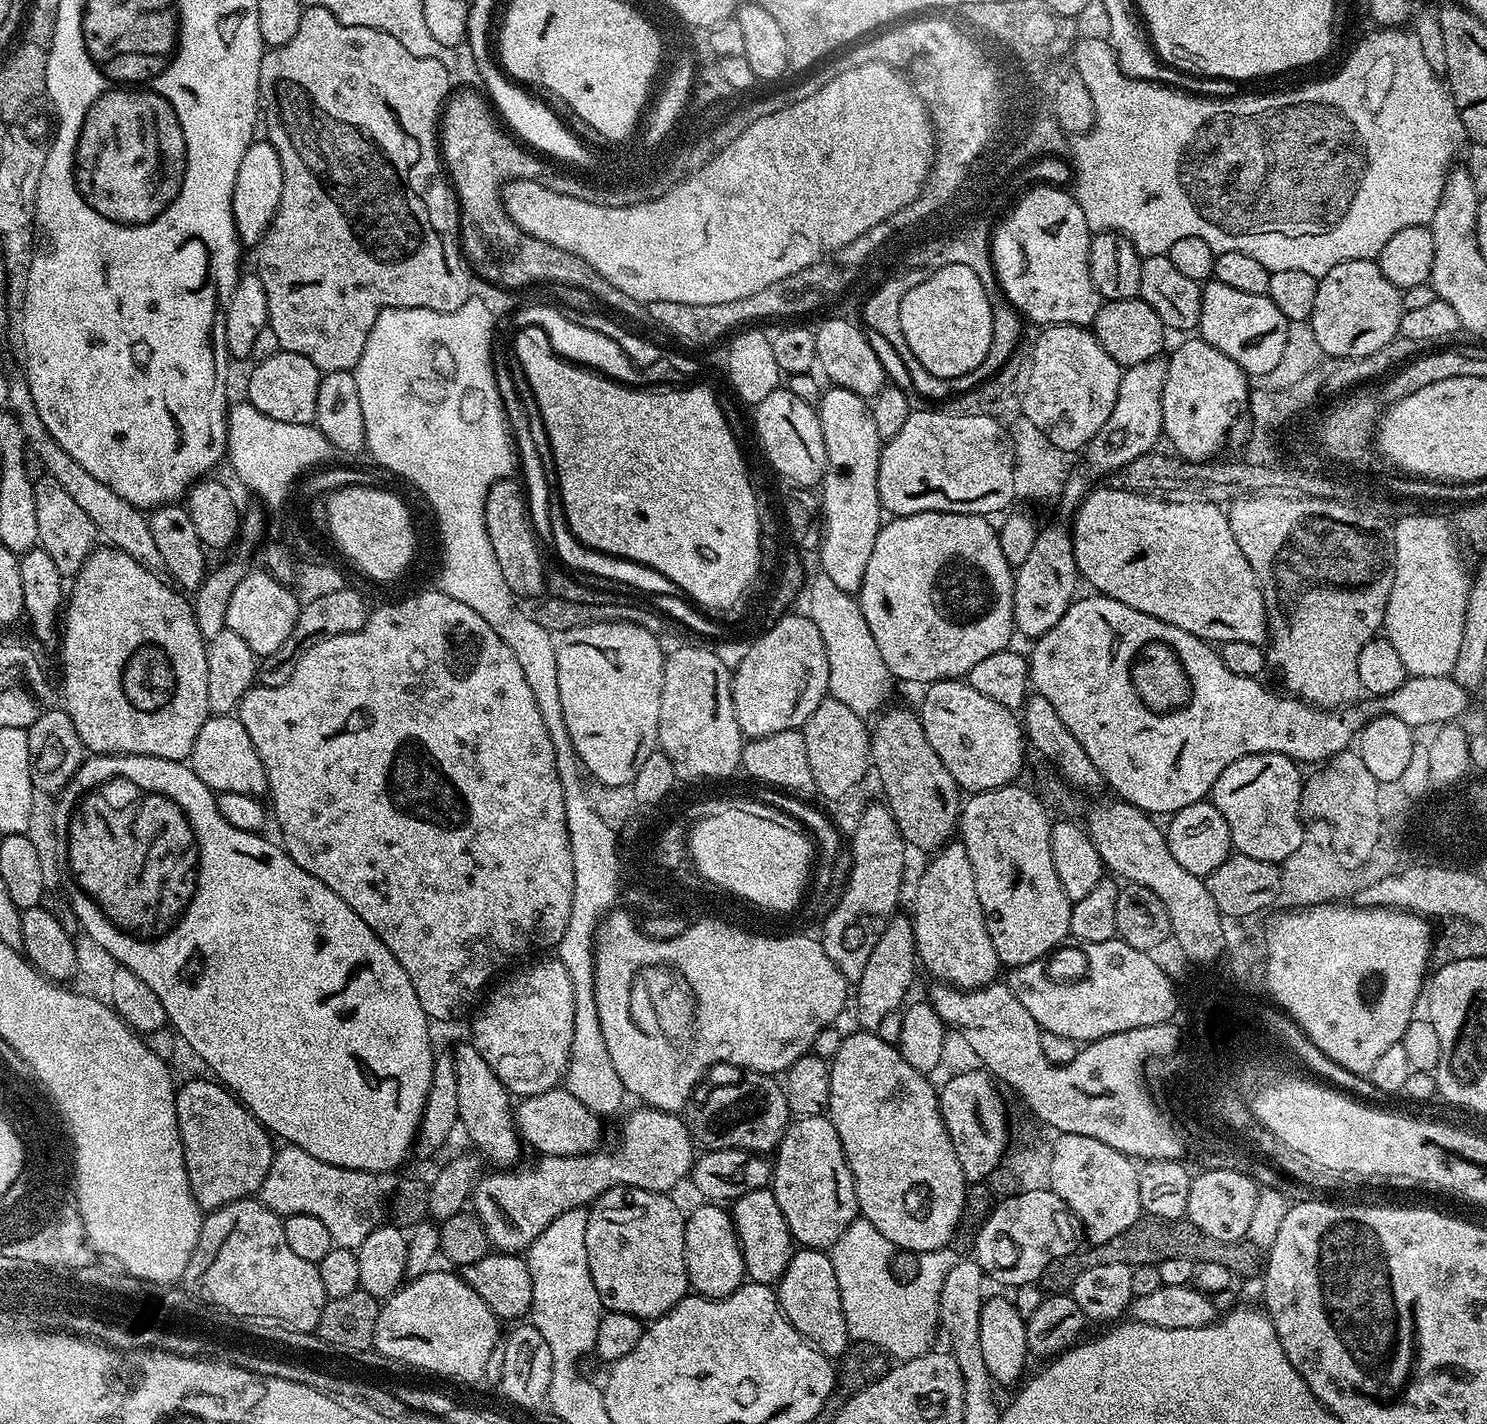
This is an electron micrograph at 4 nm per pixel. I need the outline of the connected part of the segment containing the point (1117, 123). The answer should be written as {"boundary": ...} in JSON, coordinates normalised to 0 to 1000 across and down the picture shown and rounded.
{"boundary":[[[929,20],[921,23],[919,27],[907,38],[904,48],[894,56],[877,59],[870,65],[858,65],[856,67],[848,66],[828,70],[800,67],[793,61],[782,62],[780,58],[761,56],[753,48],[744,27],[740,26],[739,28],[737,25],[724,27],[722,31],[722,48],[728,53],[730,63],[737,67],[737,78],[741,79],[741,88],[735,96],[732,96],[731,100],[727,100],[725,105],[726,139],[724,142],[725,145],[728,145],[728,150],[730,150],[732,160],[735,164],[753,163],[760,167],[767,181],[782,180],[794,167],[808,167],[815,177],[833,176],[835,178],[841,178],[841,181],[849,184],[853,191],[876,190],[878,192],[887,195],[906,183],[925,183],[929,173],[932,173],[932,170],[935,170],[940,162],[946,162],[946,159],[962,158],[972,131],[972,125],[978,115],[976,106],[979,101],[976,98],[985,98],[983,83],[972,57],[963,48],[962,44],[959,44],[959,38],[956,38],[956,29],[954,29],[952,22]]]}

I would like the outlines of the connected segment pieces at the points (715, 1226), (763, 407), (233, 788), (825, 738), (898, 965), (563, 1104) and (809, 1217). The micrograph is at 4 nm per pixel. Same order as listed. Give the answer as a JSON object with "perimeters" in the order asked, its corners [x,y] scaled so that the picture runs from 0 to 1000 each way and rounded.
{"perimeters":[[[[471,844],[465,852],[462,852],[460,857],[460,883],[465,907],[469,910],[474,910],[478,913],[485,913],[494,906],[496,906],[501,901],[500,881],[498,877],[498,870],[495,869],[495,862],[492,860],[492,855],[489,848],[482,844]]],[[[529,272],[521,272],[515,279],[512,279],[511,284],[508,284],[508,289],[508,306],[514,314],[514,320],[519,325],[519,329],[525,334],[528,334],[533,341],[537,341],[541,344],[551,341],[554,336],[555,324],[555,310],[553,308],[553,299],[551,298],[551,290],[548,286],[535,277],[531,277]]],[[[141,502],[140,506],[133,513],[133,518],[130,518],[130,524],[128,532],[128,538],[130,544],[143,556],[157,556],[166,559],[177,560],[180,555],[179,541],[176,538],[176,532],[171,527],[171,521],[168,521],[168,515],[165,515],[165,510],[158,502]]],[[[555,490],[550,496],[550,499],[547,499],[547,501],[545,501],[545,504],[541,508],[539,513],[542,521],[542,533],[545,535],[545,544],[547,544],[547,552],[551,558],[557,559],[558,561],[562,562],[564,559],[568,559],[570,556],[574,555],[576,551],[580,549],[581,544],[583,542],[584,544],[585,534],[586,533],[585,511],[582,508],[582,504],[574,501],[574,499],[572,499],[572,496],[568,496],[567,493]]],[[[601,643],[594,651],[588,667],[585,667],[585,673],[582,675],[582,681],[580,681],[580,687],[574,691],[576,716],[578,718],[576,720],[581,723],[588,723],[590,718],[596,715],[596,712],[603,710],[609,704],[608,699],[610,698],[611,693],[616,685],[616,680],[617,683],[616,659],[613,647],[610,643],[605,643]]],[[[379,763],[352,770],[346,776],[346,786],[350,801],[354,805],[356,803],[356,805],[361,806],[363,812],[394,812],[404,805],[404,784],[391,777],[391,774],[389,774],[389,771],[386,771]]],[[[556,783],[539,784],[531,789],[521,810],[518,834],[536,874],[559,877],[577,855],[573,822],[568,813],[564,794],[561,794]]]]}

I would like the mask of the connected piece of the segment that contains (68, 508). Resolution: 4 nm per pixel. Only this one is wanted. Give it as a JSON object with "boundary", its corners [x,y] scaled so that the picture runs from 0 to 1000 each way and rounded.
{"boundary":[[[30,333],[28,337],[22,339],[23,359],[26,361],[26,384],[34,389],[36,397],[39,397],[39,403],[42,406],[50,405],[51,401],[58,395],[62,386],[65,384],[66,374],[63,367],[58,362],[58,359],[50,353],[49,350],[42,343],[36,335]]]}

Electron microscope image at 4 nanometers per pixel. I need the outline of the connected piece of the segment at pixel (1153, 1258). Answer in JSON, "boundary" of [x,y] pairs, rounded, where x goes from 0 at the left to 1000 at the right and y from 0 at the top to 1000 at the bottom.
{"boundary":[[[767,855],[763,861],[755,864],[755,867],[746,869],[746,872],[729,875],[716,882],[715,885],[709,885],[702,893],[701,904],[705,909],[718,909],[720,908],[722,900],[725,900],[725,895],[736,889],[758,888],[762,891],[769,888],[781,888],[784,886],[784,883],[800,883],[806,889],[811,886],[819,886],[819,889],[824,889],[824,892],[827,892],[831,897],[847,897],[849,893],[849,878],[839,869],[830,872],[819,872],[819,869],[814,869],[814,867],[806,864],[806,861],[803,861],[803,858],[798,855]]]}

